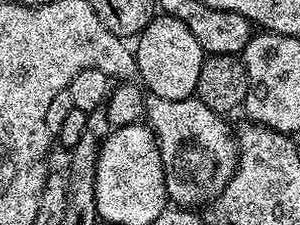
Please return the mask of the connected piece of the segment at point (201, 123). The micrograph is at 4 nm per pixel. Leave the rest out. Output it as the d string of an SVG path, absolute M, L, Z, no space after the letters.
M146 96L144 120L152 129L162 155L168 196L181 201L212 198L225 188L237 170L237 141L234 132L225 126L222 114L211 111L196 96L182 101Z

